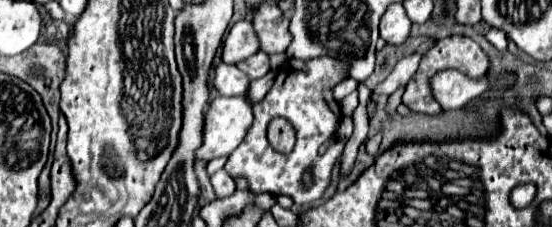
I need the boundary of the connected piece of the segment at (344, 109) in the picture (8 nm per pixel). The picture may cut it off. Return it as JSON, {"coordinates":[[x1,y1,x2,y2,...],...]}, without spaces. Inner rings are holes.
{"coordinates":[[355,90,339,103,342,115,352,117,353,111,356,109,358,102,358,91]]}

